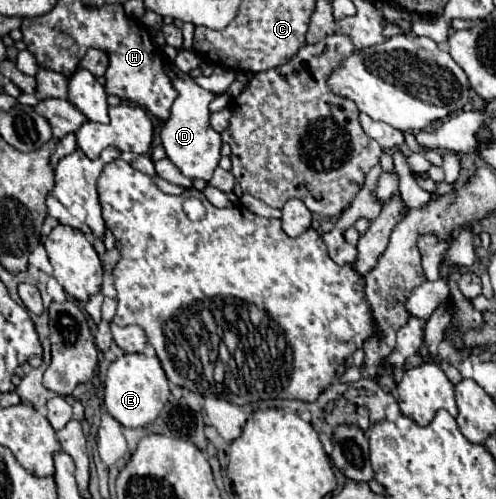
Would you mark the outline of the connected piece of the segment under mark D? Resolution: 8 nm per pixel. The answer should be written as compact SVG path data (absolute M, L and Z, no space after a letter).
M172 63L164 65L166 75L170 77L174 89L178 91L178 97L170 109L170 119L166 121L160 137L162 137L162 145L166 149L168 159L190 179L204 179L208 181L214 173L214 169L218 167L220 161L220 147L222 147L222 139L220 133L212 129L210 125L210 103L214 101L214 93L202 89L200 85L196 85L196 81L178 71Z

